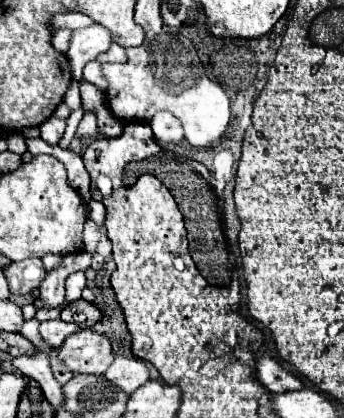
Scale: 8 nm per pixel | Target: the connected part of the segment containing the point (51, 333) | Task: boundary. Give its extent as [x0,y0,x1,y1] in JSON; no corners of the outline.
[39,319,81,347]

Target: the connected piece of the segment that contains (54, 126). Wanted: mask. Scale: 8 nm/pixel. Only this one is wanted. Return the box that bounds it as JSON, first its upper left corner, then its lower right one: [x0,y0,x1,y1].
[40,115,67,145]

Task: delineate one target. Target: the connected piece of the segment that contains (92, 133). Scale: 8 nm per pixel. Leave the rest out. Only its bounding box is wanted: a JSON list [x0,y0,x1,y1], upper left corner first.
[77,111,99,137]

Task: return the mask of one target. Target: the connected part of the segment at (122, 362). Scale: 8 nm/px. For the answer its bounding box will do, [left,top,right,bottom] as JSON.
[105,355,149,395]

